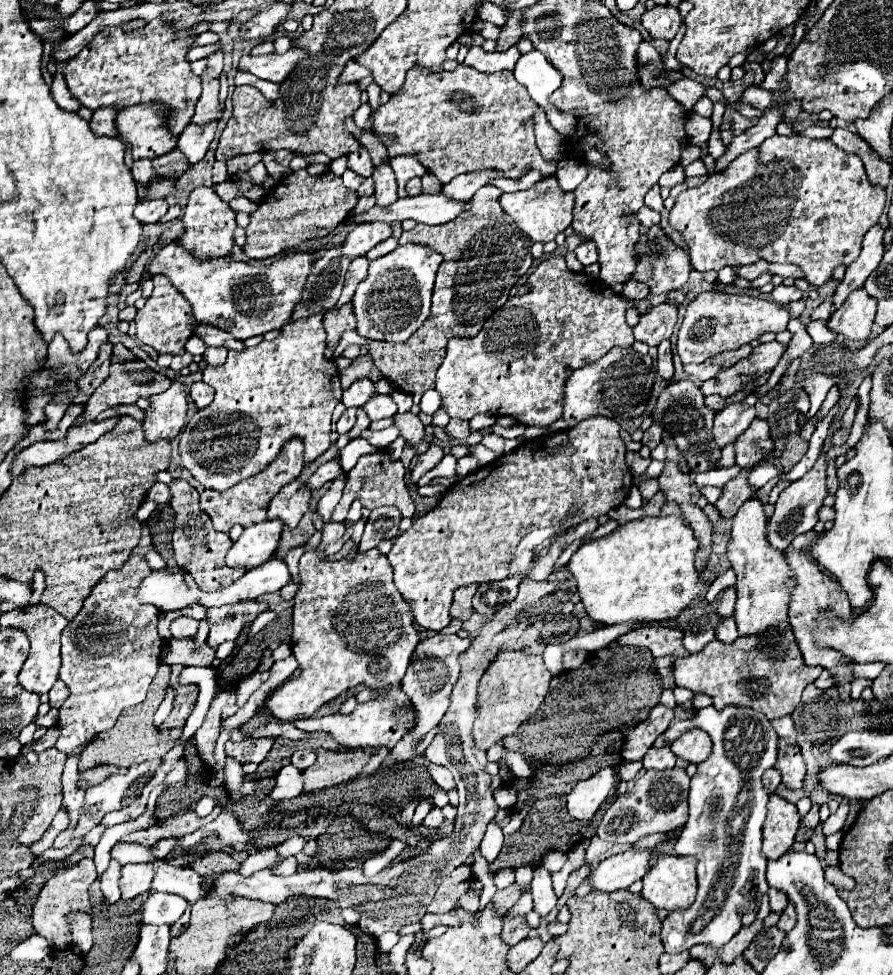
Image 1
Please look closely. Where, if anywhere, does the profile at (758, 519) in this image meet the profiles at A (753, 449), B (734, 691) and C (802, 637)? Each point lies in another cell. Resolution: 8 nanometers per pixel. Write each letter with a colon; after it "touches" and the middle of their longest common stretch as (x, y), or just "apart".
A: apart
B: touches (764, 632)
C: touches (792, 586)

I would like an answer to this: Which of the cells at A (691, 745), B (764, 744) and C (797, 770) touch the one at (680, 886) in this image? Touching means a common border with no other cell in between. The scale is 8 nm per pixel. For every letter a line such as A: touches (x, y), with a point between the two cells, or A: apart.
A: apart
B: touches (696, 881)
C: apart

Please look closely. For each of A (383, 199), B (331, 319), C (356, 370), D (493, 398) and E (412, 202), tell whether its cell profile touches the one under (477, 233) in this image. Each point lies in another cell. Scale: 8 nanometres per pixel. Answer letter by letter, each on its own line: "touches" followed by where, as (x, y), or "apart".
A: apart
B: touches (342, 334)
C: touches (374, 364)
D: touches (463, 336)
E: touches (445, 221)

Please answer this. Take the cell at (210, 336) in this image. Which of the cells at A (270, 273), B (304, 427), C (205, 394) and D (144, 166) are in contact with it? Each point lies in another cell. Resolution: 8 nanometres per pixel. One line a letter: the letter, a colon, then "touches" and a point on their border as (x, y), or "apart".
A: touches (220, 329)
B: touches (236, 349)
C: apart
D: apart

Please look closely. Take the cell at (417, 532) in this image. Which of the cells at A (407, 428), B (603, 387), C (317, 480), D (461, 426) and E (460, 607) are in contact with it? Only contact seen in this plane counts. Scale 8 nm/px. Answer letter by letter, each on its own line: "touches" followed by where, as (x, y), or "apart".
A: apart
B: touches (597, 415)
C: apart
D: apart
E: touches (454, 592)

